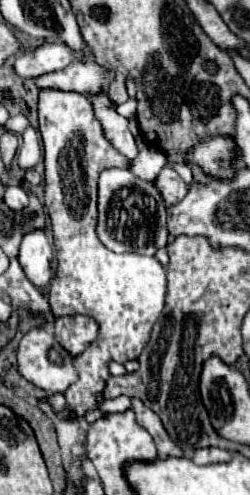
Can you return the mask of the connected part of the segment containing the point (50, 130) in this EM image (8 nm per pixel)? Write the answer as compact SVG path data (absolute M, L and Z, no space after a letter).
M42 89L38 119L46 165L44 205L50 215L58 257L58 269L48 291L50 309L54 317L82 313L100 323L98 341L74 359L78 381L64 393L70 411L92 423L106 415L100 409L100 403L109 379L109 361L126 363L136 359L150 339L152 325L164 305L166 271L156 257L142 257L138 253L118 255L108 251L94 233L96 181L100 171L112 167L130 169L132 161L110 143L92 103L80 93Z

